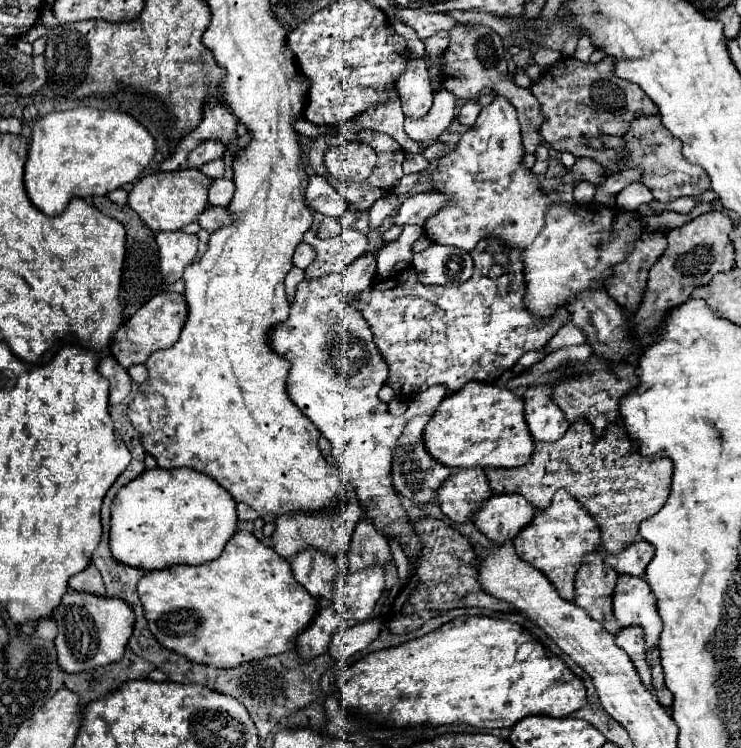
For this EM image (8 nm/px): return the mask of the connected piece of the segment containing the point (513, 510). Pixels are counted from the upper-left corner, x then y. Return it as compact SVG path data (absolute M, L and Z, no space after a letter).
M516 493L492 495L474 513L474 525L492 541L500 543L514 539L514 535L530 523L534 507Z

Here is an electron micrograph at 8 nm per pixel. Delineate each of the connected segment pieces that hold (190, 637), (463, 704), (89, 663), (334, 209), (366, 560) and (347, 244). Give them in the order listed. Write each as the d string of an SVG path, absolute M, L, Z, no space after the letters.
M236 531L218 559L198 567L174 565L164 571L150 571L140 579L138 587L152 635L164 647L186 655L188 659L192 657L194 663L214 667L234 667L246 661L292 651L296 647L296 637L308 627L318 611L314 597L310 597L310 593L306 593L306 589L294 579L290 563L248 531Z
M462 617L398 647L368 653L345 668L336 681L345 710L360 712L391 727L454 725L466 723L482 729L512 727L526 715L566 717L586 705L586 687L566 663L544 647L520 625L492 617Z
M72 589L62 597L60 607L54 611L54 619L58 623L58 637L54 641L58 663L66 673L78 673L96 665L120 661L134 629L134 609L130 609L120 597L72 593Z
M308 175L308 189L306 189L306 203L310 209L338 219L346 209L346 201L342 195L336 193L320 175Z
M360 519L350 541L348 571L360 571L368 565L384 565L392 559L388 539L374 527L370 519Z
M310 229L304 233L304 241L316 247L318 257L314 263L304 271L306 277L322 277L330 273L342 271L346 265L350 265L356 257L362 257L368 251L368 239L364 233L354 229L344 229L342 235L320 239Z

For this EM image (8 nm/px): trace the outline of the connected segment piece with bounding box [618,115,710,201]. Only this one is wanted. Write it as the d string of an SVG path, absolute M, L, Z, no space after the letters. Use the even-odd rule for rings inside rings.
M640 115L630 123L630 129L624 135L624 157L618 161L618 173L626 169L640 169L640 183L644 183L652 191L654 199L660 201L674 201L682 195L700 197L706 189L710 189L706 171L690 165L682 155L682 143L664 125L660 129L660 125L658 115Z

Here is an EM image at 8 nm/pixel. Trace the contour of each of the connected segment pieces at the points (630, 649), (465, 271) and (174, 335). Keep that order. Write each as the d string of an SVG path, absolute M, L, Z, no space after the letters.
M622 627L616 637L614 637L616 645L620 649L624 649L628 653L628 657L634 661L638 673L640 673L640 679L642 683L652 689L650 685L650 665L646 661L646 643L644 643L644 637L642 637L642 629L638 627Z
M430 243L428 249L414 253L412 261L418 279L428 285L460 285L472 277L472 257L468 251Z
M158 293L152 297L142 309L138 309L114 335L110 343L110 353L122 367L130 367L136 363L144 363L154 351L158 349L168 349L172 347L178 337L180 329L184 329L184 323L188 319L188 305L186 299L180 293Z

